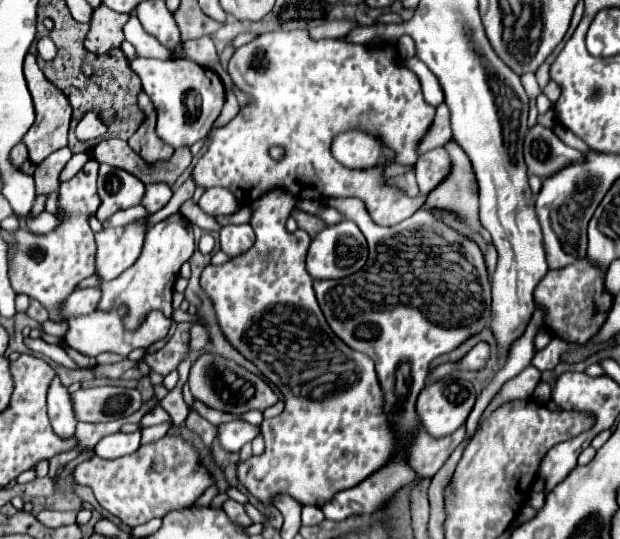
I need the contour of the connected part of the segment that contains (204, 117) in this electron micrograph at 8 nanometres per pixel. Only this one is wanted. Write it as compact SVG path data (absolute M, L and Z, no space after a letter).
M133 59L131 69L141 77L143 91L155 105L157 135L161 141L165 141L173 149L179 149L191 147L209 133L225 103L225 87L215 71L185 59Z

